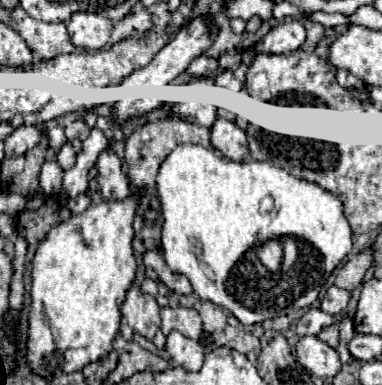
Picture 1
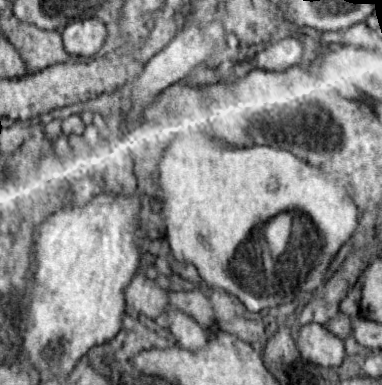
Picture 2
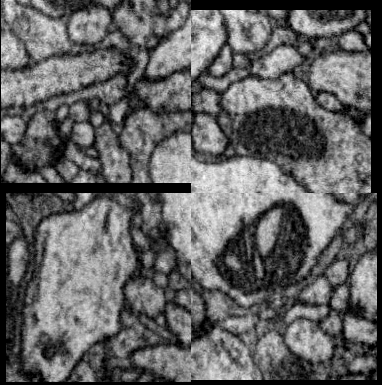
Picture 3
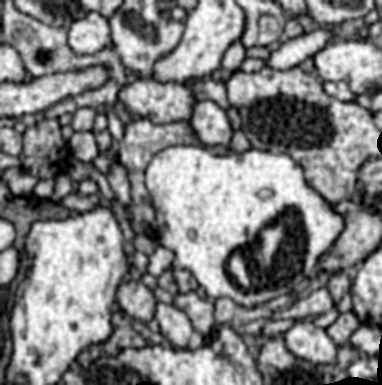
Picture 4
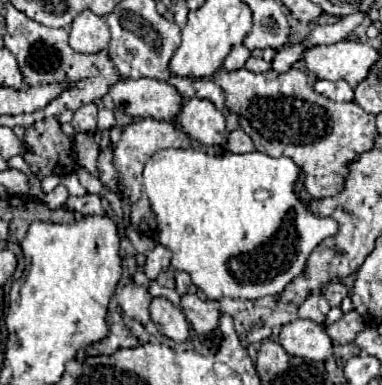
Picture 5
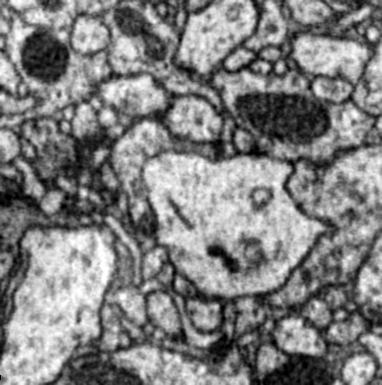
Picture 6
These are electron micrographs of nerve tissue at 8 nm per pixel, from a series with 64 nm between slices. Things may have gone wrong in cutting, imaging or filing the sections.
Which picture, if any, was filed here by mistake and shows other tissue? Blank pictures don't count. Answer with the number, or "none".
none

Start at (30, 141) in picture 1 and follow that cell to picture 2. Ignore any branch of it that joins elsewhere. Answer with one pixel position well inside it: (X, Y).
(9, 140)

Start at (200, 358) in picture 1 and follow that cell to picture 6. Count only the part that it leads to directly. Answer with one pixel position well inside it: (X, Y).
(163, 313)

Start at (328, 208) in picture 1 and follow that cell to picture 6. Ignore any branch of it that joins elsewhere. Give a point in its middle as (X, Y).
(204, 211)

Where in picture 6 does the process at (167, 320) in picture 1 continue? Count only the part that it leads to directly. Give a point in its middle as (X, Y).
(206, 314)

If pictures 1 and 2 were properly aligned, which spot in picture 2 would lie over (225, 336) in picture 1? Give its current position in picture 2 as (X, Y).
(231, 324)

